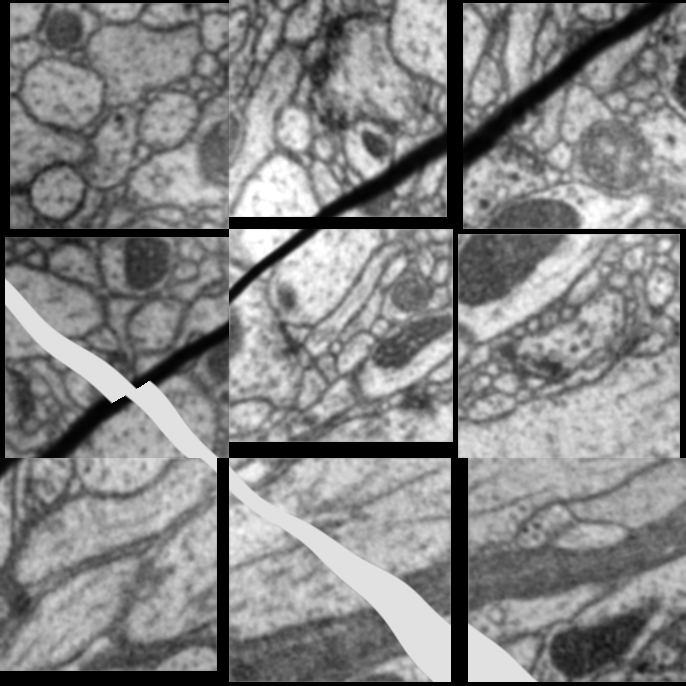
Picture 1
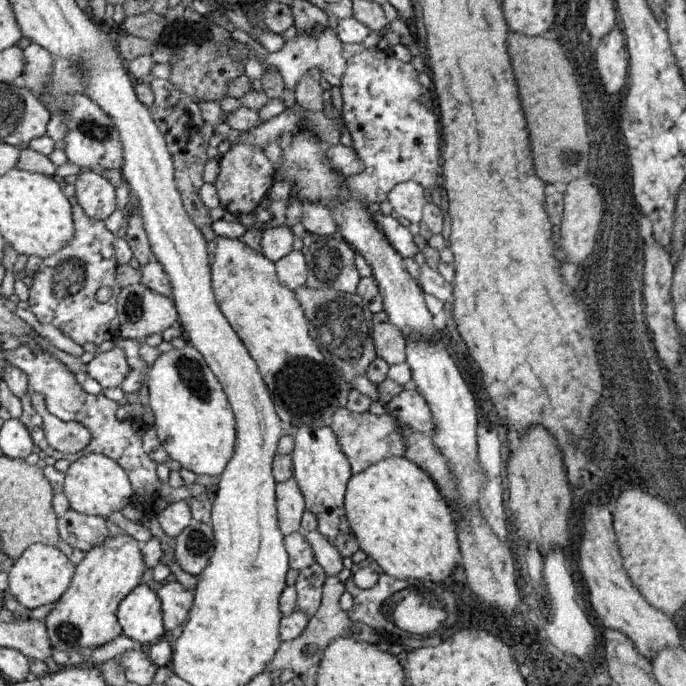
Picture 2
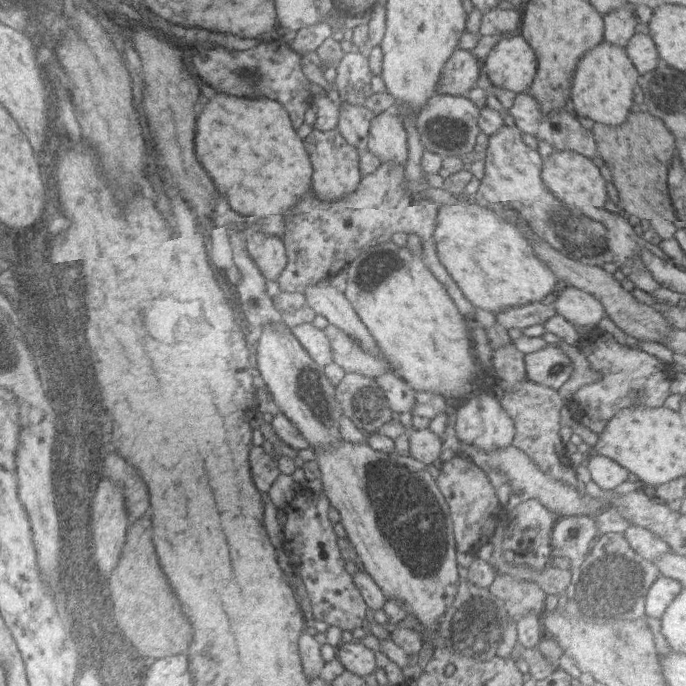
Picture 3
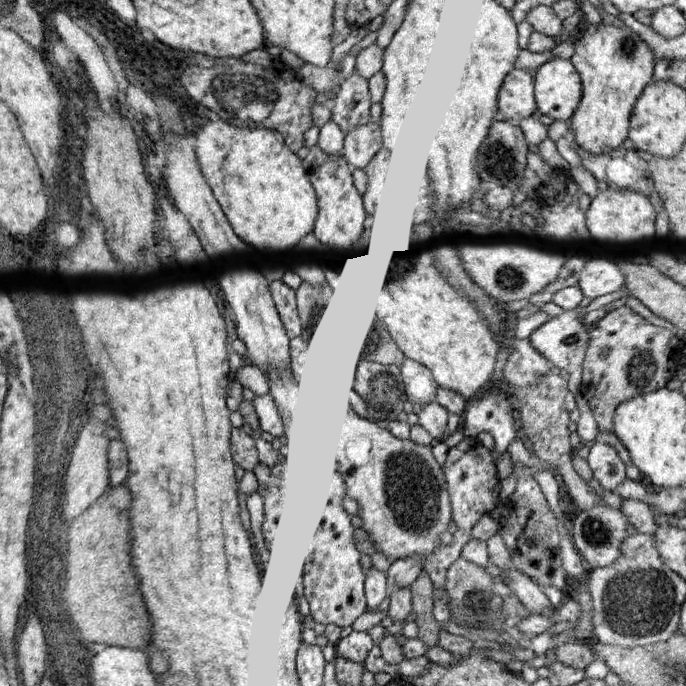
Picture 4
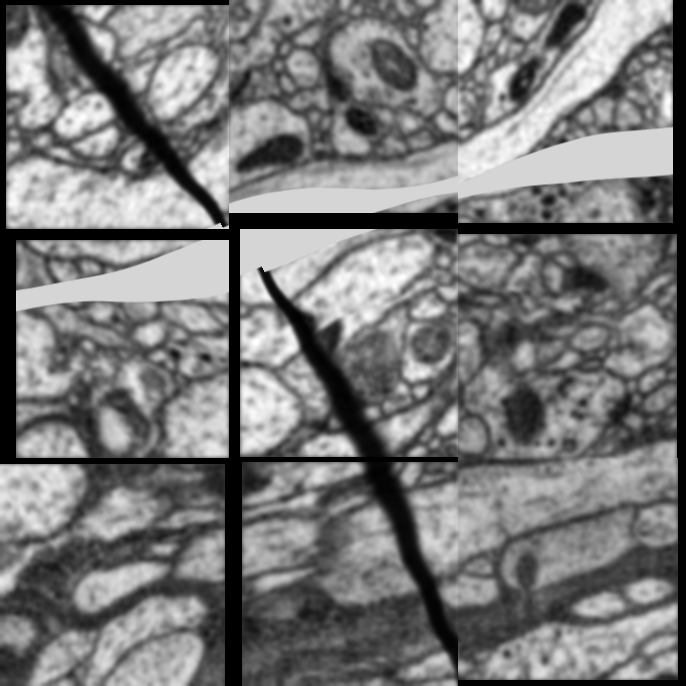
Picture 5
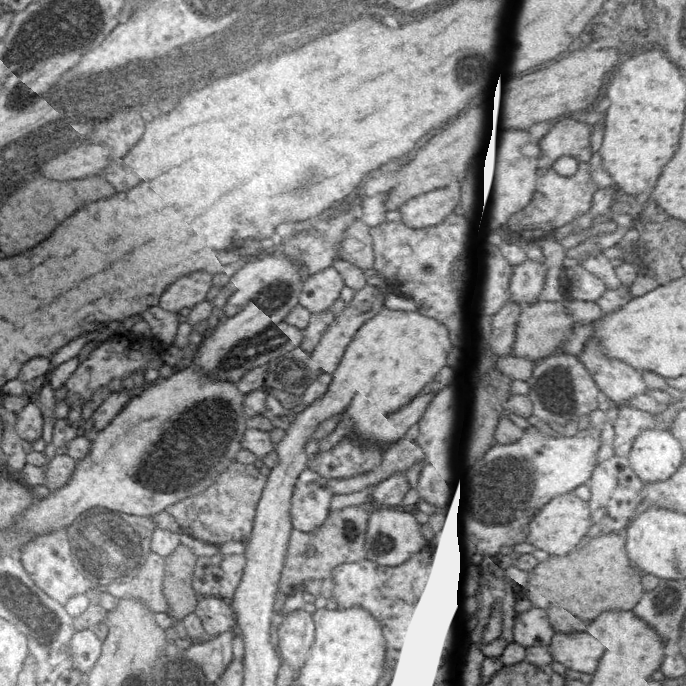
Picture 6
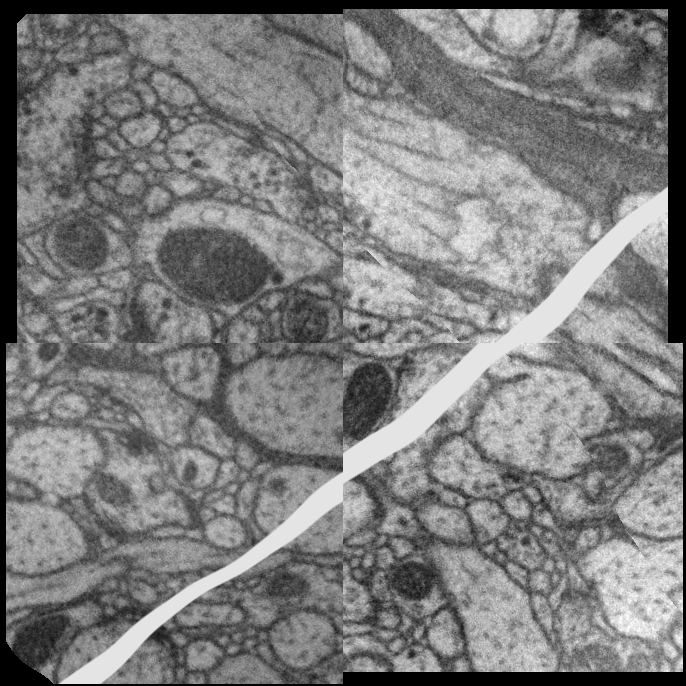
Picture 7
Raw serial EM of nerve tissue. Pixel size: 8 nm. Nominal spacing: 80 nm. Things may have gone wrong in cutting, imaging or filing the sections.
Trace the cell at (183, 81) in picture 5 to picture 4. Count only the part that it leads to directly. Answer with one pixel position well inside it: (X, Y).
(624, 225)

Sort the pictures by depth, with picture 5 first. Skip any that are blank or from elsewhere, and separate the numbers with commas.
5, 2, 4, 7, 3, 1, 6

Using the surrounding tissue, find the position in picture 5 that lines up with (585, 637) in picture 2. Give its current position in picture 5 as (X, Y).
(84, 613)

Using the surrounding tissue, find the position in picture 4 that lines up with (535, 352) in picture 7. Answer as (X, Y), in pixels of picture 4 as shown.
(215, 222)

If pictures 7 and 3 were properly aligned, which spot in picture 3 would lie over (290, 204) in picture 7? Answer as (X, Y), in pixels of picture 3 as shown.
(314, 498)

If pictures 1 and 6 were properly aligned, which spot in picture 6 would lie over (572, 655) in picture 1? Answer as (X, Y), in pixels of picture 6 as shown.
(80, 13)

